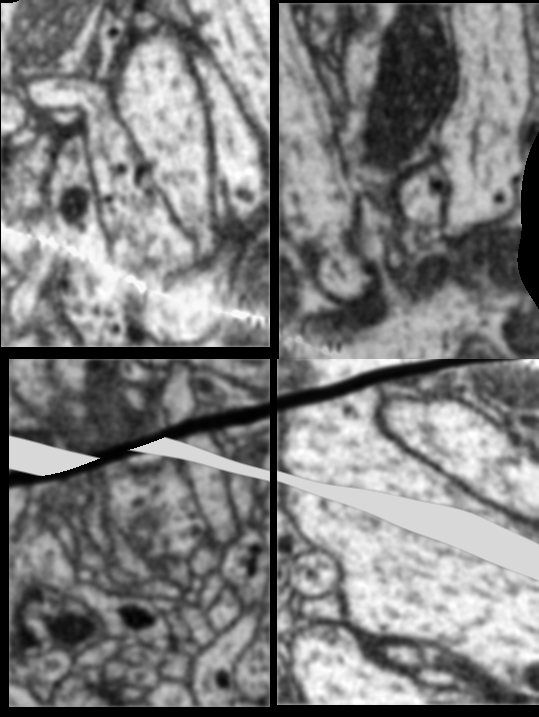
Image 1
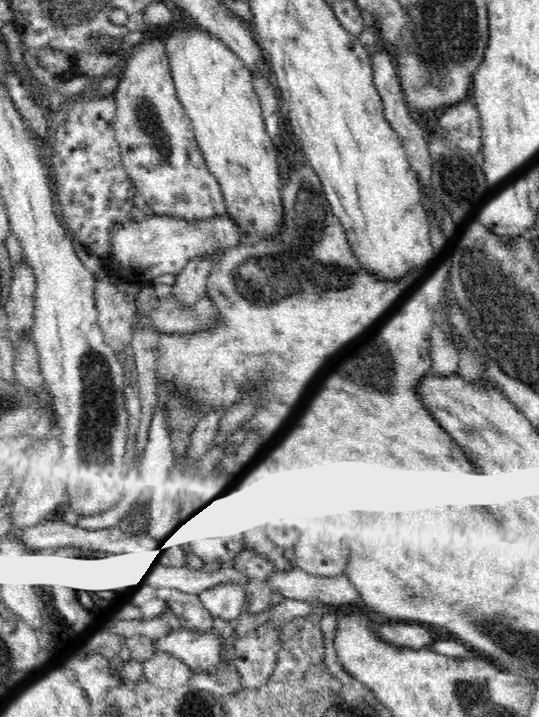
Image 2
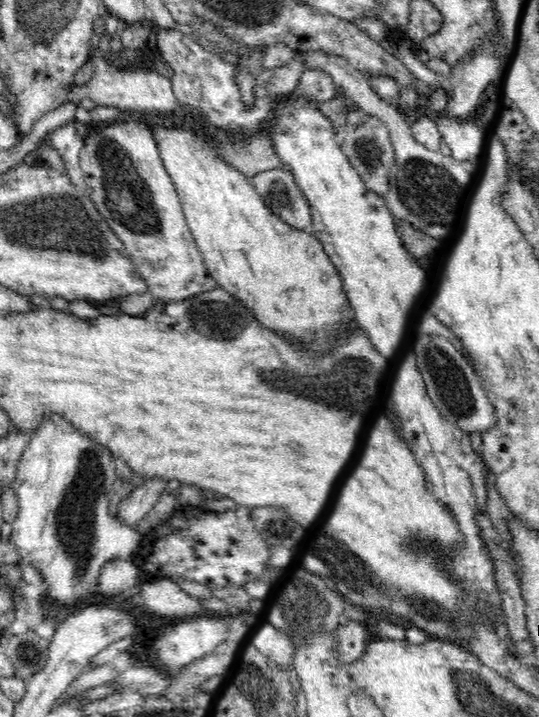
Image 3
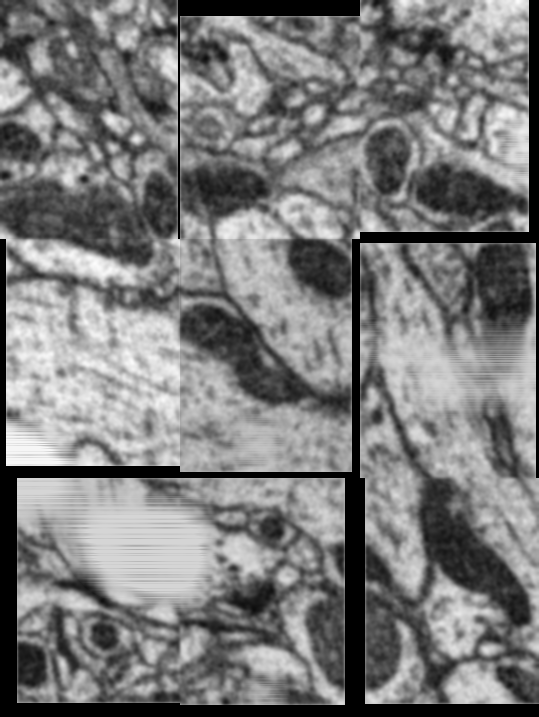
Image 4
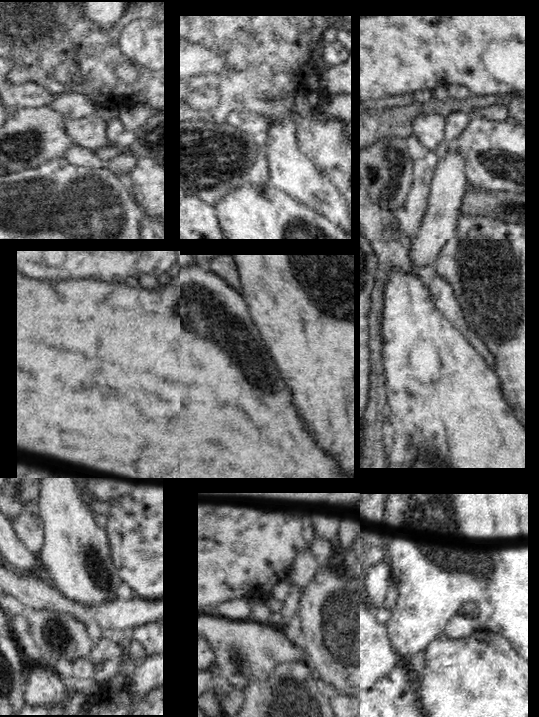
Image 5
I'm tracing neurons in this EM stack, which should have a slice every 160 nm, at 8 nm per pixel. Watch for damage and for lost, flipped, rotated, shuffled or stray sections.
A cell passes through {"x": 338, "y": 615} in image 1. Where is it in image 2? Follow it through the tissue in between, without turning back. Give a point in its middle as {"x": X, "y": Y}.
{"x": 299, "y": 584}

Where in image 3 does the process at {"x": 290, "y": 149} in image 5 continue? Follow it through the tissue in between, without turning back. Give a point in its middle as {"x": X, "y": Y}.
{"x": 279, "y": 188}

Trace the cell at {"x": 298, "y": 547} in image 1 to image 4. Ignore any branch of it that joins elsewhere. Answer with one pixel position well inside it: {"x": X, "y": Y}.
{"x": 268, "y": 527}

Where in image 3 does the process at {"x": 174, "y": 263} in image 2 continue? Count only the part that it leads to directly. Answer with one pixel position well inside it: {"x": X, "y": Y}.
{"x": 34, "y": 233}

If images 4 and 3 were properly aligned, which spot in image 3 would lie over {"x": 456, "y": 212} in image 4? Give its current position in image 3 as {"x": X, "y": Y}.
{"x": 443, "y": 217}

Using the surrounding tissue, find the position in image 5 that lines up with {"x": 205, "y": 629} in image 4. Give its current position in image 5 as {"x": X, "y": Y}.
{"x": 216, "y": 615}

